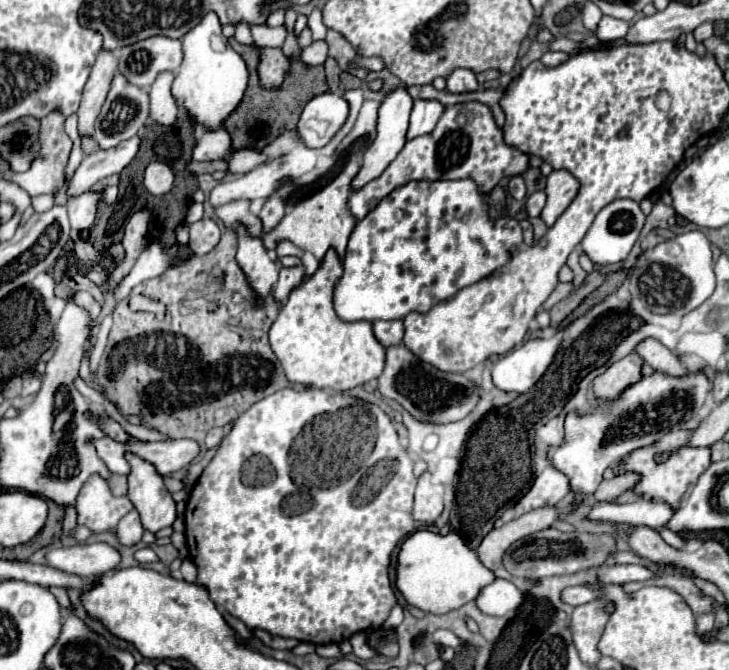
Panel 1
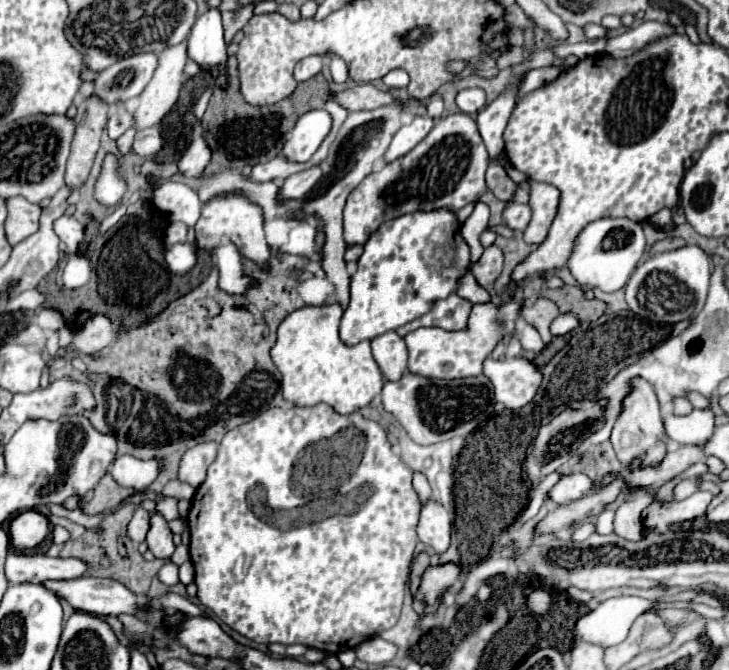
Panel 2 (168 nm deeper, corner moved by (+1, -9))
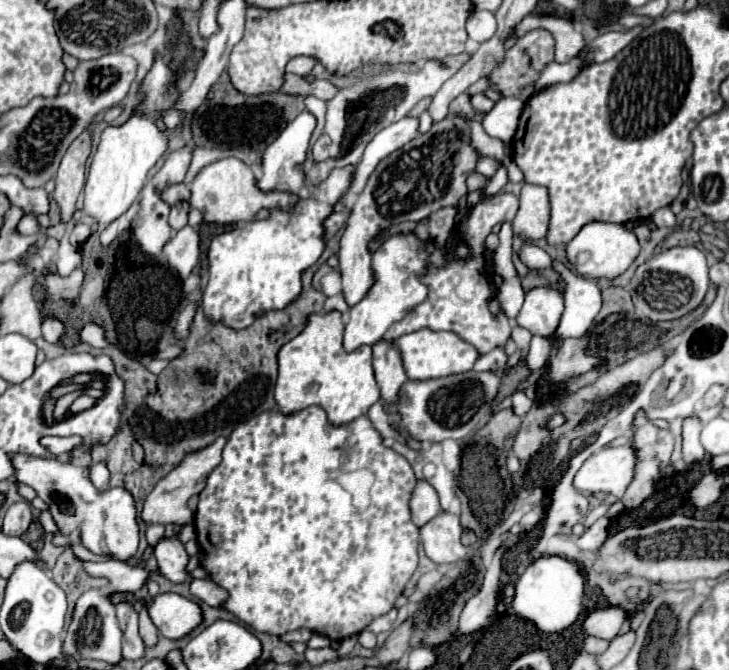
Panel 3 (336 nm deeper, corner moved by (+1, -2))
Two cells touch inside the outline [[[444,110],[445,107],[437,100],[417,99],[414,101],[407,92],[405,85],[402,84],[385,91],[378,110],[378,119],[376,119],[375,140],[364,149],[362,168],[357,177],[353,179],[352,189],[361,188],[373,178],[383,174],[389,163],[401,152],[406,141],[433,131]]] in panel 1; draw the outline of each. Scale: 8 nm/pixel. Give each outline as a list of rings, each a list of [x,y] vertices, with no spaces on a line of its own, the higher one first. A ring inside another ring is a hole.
[[[396,85],[396,87],[392,87],[389,91],[385,91],[378,110],[378,119],[376,119],[375,140],[364,149],[362,168],[358,172],[357,177],[353,179],[352,189],[361,188],[361,186],[373,180],[373,178],[383,174],[389,163],[401,152],[406,144],[407,129],[413,104],[414,100],[407,92],[405,85]]]
[[[415,100],[410,112],[406,141],[433,131],[444,110],[445,107],[437,100]]]

